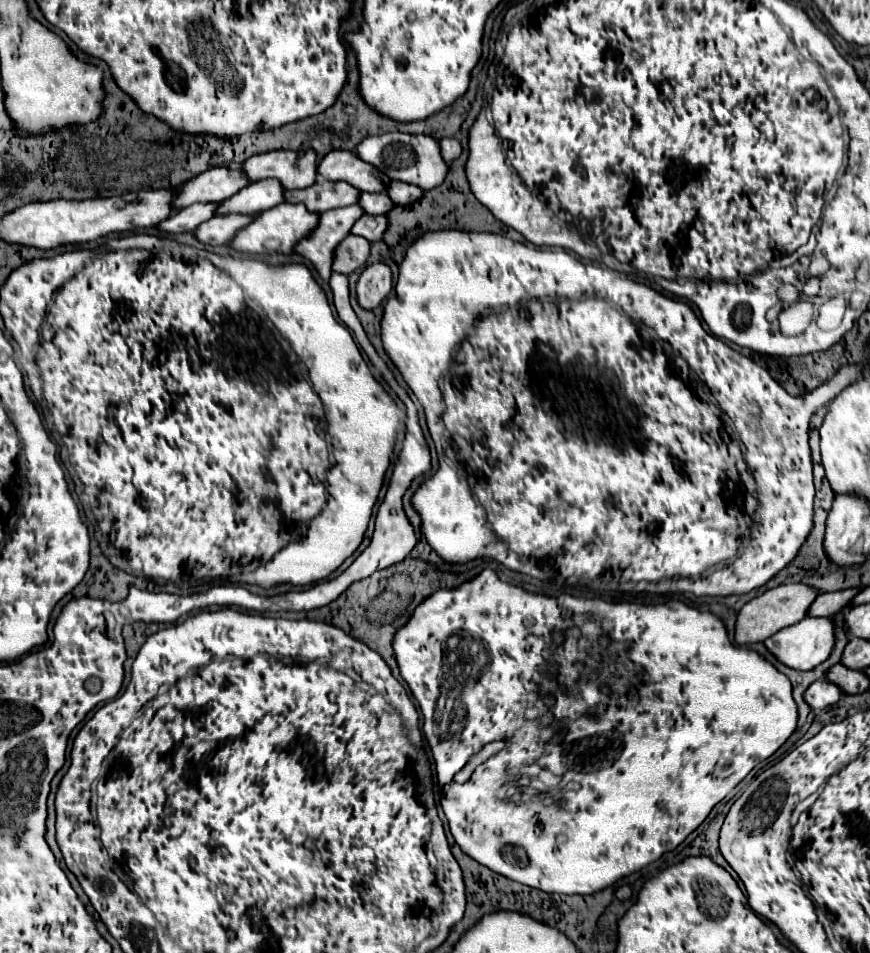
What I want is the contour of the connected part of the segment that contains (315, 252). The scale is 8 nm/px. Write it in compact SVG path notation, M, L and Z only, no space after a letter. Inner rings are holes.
M350 205L344 209L330 209L330 213L320 213L320 223L316 231L296 245L296 253L310 259L324 281L332 275L332 263L336 247L344 237L350 235L352 225L364 215L360 205Z

